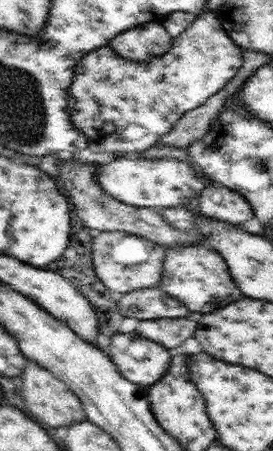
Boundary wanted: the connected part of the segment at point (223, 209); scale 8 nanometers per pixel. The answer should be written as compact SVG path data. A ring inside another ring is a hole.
M210 181L198 198L200 212L209 218L241 226L255 216L250 203L239 192Z

